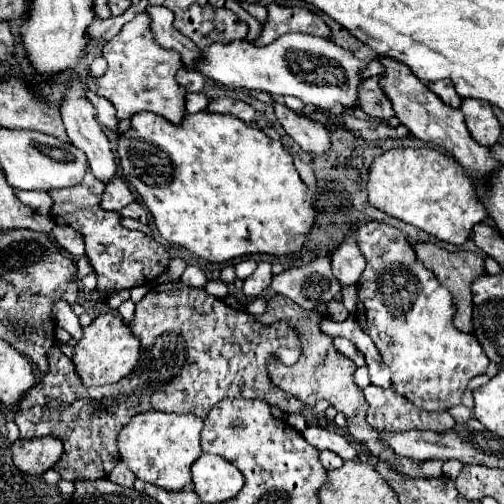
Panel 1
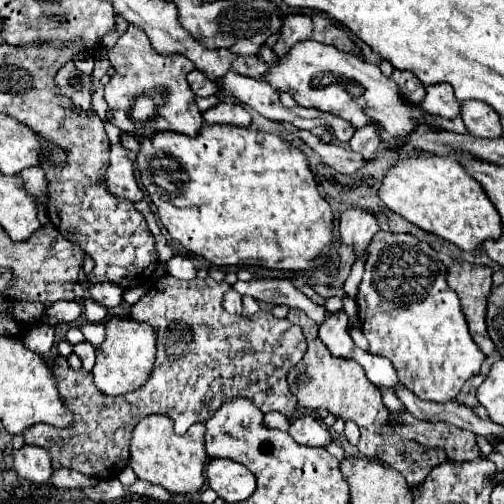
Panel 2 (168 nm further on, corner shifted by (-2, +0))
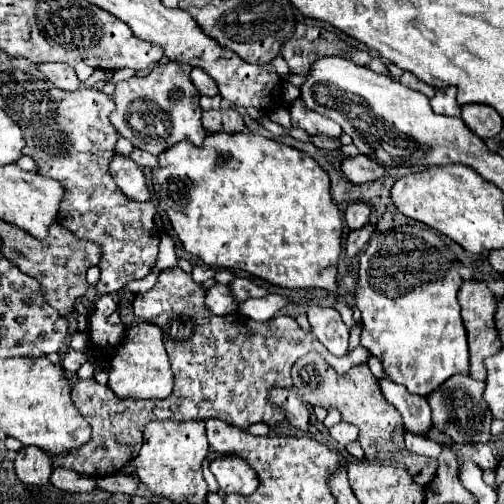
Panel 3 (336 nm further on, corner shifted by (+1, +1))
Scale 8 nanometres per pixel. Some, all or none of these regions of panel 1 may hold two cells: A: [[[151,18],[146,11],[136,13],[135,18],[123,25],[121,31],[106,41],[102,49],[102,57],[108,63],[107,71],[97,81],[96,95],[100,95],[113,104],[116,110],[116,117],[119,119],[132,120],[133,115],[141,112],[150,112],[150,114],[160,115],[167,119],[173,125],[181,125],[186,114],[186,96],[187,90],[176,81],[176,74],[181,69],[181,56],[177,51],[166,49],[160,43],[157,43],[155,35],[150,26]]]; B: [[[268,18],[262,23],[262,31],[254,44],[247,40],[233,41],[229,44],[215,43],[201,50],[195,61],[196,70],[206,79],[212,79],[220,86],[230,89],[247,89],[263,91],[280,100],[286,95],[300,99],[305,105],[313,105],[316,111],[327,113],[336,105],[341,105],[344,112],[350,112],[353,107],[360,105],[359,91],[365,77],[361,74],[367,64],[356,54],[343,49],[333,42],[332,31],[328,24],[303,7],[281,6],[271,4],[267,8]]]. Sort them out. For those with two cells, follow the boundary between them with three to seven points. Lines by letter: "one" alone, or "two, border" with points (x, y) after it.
A: one
B: two, border (332, 40), (315, 34), (291, 31), (275, 38), (266, 45), (254, 44)

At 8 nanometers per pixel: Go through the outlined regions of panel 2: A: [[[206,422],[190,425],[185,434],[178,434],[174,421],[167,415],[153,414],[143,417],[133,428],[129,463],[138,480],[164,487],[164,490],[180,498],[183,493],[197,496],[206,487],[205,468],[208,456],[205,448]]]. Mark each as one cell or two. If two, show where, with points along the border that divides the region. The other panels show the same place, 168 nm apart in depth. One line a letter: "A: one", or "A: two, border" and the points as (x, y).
A: one

